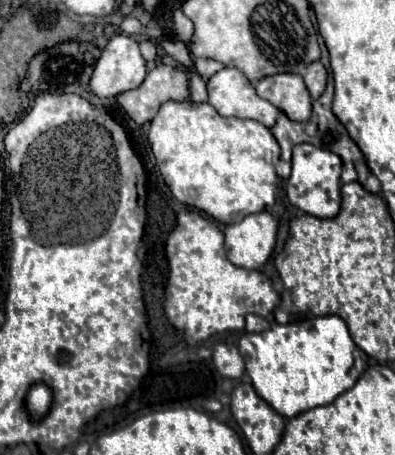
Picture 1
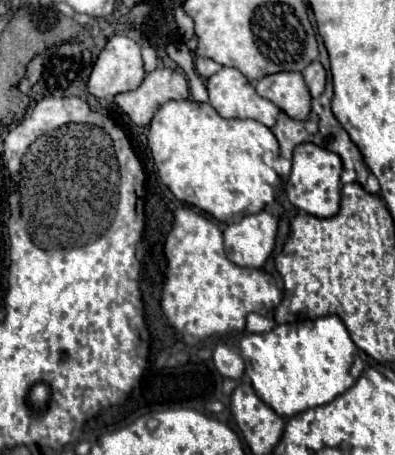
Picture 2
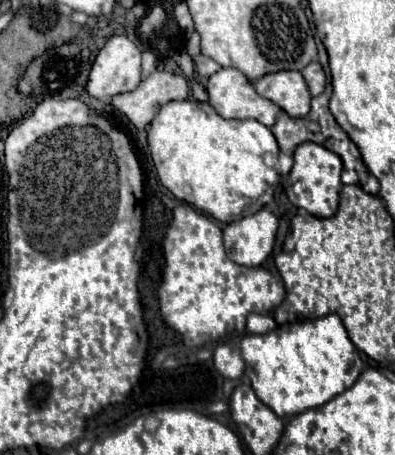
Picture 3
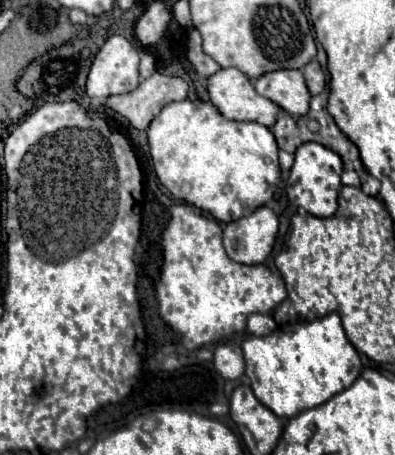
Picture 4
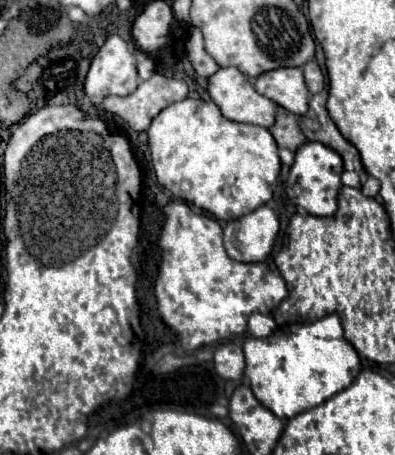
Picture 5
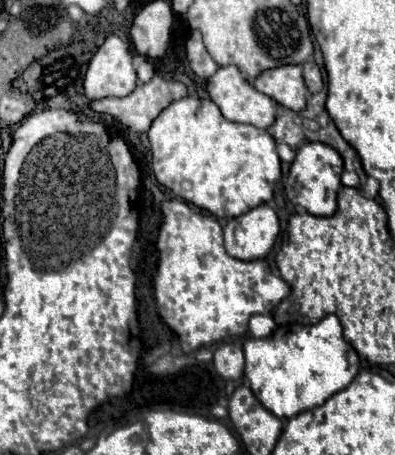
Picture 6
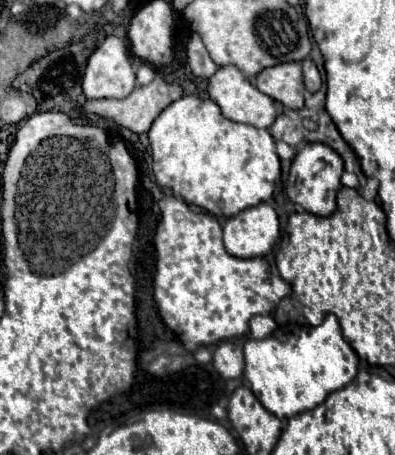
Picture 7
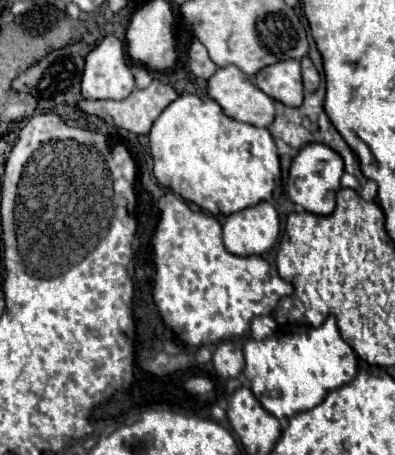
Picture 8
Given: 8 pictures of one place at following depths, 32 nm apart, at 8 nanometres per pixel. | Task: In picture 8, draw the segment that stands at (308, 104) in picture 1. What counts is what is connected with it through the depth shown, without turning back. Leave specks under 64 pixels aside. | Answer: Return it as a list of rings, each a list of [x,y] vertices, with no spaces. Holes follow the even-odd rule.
[[[282,60],[262,68],[256,74],[256,86],[266,92],[270,98],[280,100],[286,106],[300,106],[304,98],[300,62],[298,60]]]

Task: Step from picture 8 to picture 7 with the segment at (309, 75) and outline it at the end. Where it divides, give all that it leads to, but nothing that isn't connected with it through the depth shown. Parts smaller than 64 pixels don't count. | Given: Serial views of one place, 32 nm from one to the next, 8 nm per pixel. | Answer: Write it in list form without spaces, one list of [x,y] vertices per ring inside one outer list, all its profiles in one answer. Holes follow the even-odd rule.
[[[310,58],[302,60],[302,74],[304,74],[304,86],[308,92],[316,92],[322,86],[322,78],[318,68],[314,66],[314,62]]]

